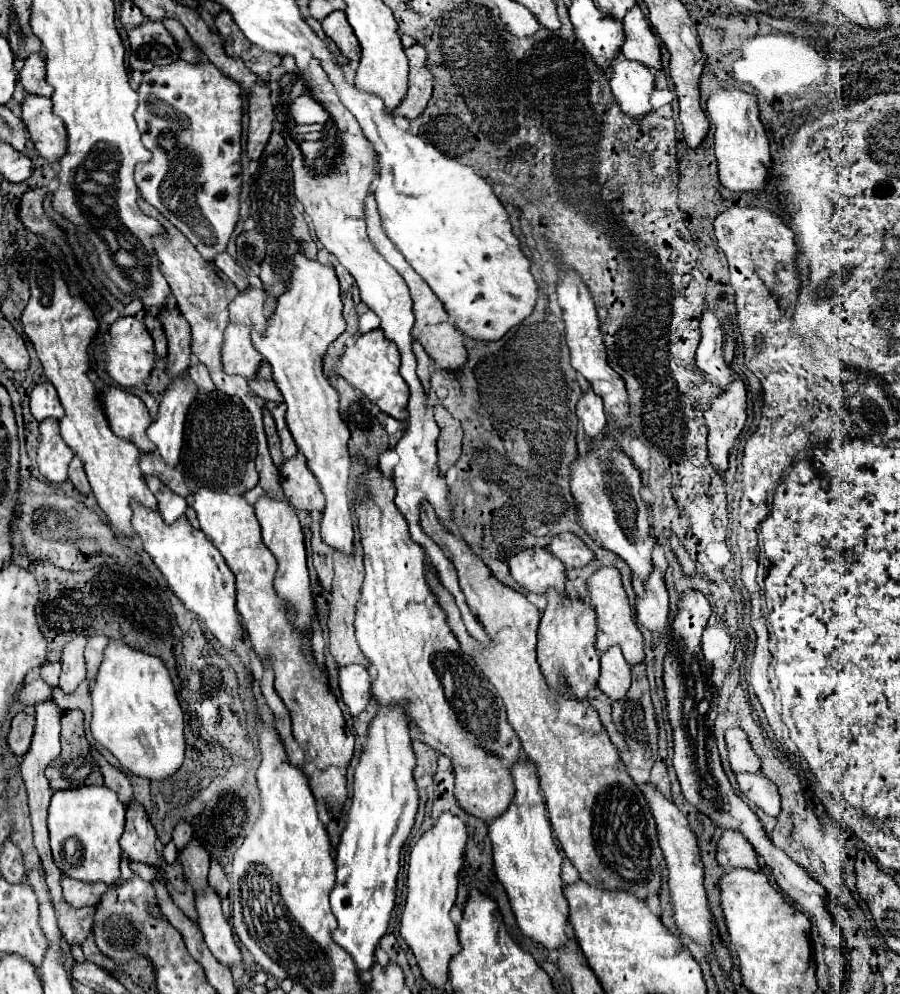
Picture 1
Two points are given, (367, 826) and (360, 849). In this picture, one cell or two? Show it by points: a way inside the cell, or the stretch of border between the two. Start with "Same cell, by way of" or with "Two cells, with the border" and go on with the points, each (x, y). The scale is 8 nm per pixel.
Same cell, by way of (368, 838)

